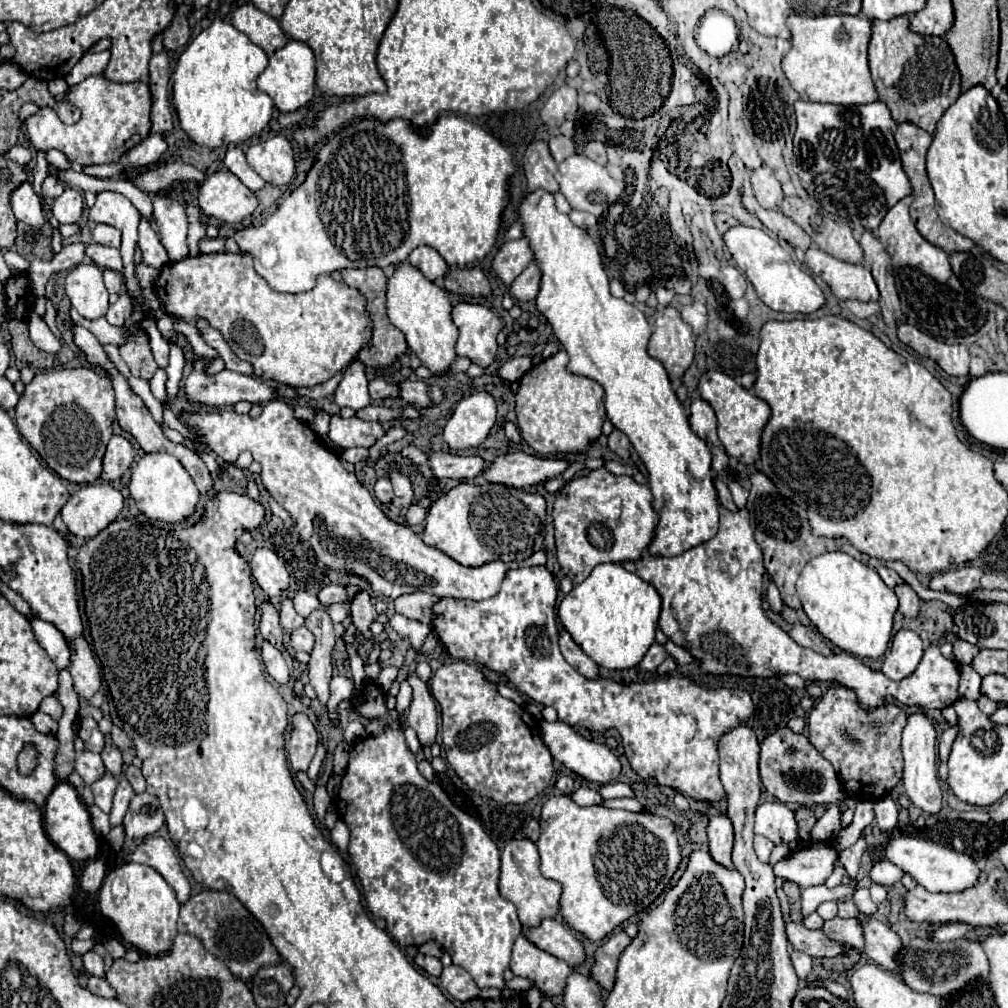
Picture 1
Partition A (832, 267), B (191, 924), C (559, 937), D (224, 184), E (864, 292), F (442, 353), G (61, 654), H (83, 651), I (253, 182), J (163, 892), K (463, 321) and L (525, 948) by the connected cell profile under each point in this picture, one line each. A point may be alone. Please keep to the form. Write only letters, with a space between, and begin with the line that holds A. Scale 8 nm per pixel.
A E
B
C
D
F
G
H
I
J
K
L

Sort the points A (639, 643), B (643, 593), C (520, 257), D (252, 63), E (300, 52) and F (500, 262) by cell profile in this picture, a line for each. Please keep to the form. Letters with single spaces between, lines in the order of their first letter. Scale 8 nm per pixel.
A B
C F
D
E

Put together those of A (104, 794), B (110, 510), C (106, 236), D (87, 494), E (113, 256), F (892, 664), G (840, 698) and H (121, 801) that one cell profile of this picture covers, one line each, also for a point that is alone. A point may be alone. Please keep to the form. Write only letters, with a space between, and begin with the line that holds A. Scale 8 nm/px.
A
B D
C
E
F
G
H

